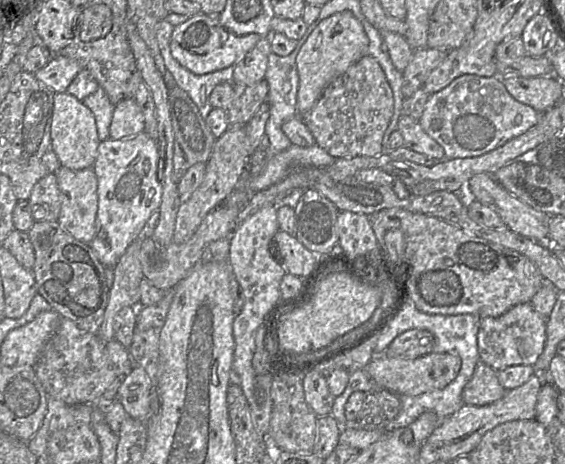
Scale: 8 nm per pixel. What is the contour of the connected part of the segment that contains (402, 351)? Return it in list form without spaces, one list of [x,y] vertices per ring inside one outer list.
[[[411,329],[396,337],[384,355],[392,358],[415,359],[432,353],[434,335],[425,329]]]

